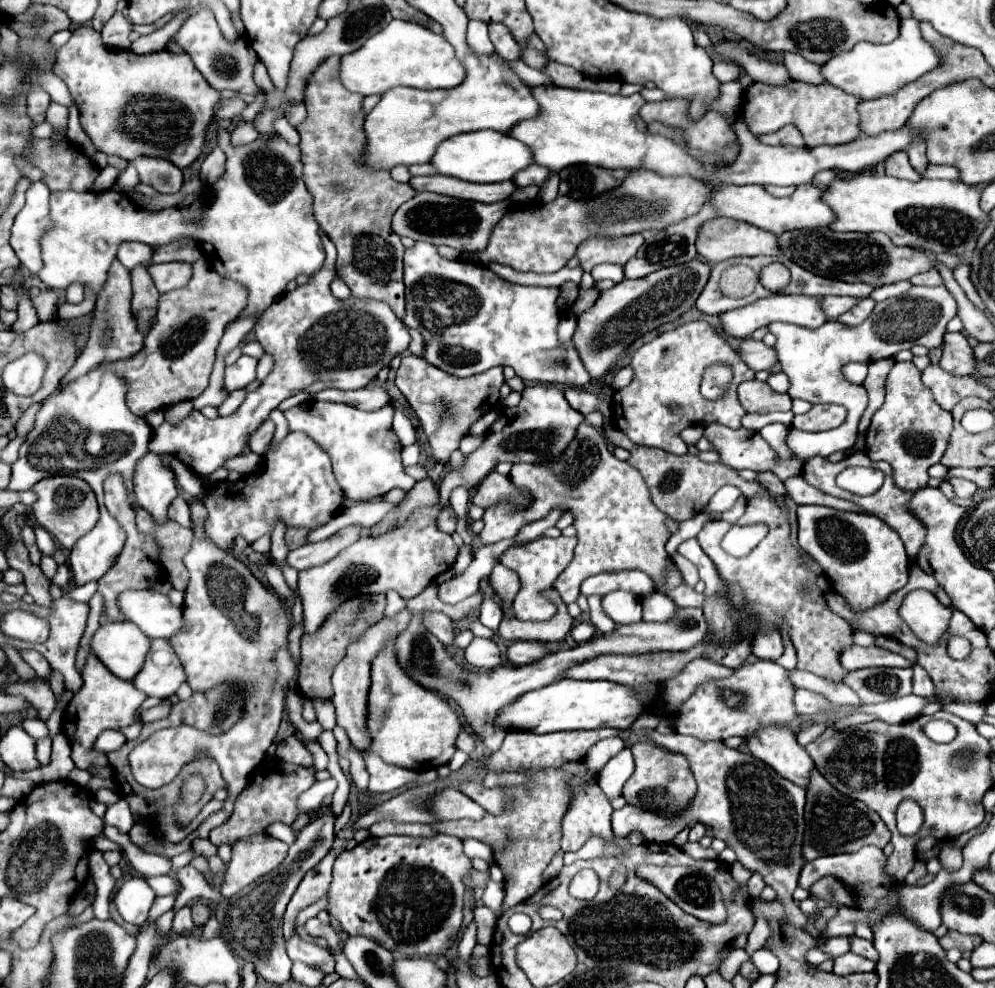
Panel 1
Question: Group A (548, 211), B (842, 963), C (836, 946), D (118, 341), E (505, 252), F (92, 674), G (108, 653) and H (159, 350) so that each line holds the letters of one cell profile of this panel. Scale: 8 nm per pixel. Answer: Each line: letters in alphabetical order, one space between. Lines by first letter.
A E
B
C
D
F
G
H

